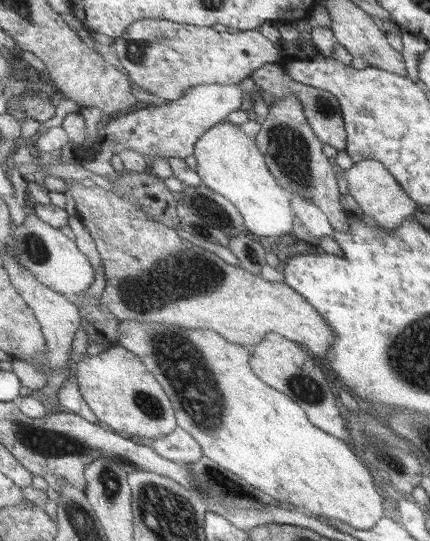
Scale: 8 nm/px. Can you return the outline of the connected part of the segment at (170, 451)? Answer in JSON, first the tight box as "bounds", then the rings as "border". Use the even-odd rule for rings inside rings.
{"bounds":[151,426,205,463],"border":[[[180,426],[166,436],[153,439],[151,446],[160,456],[177,463],[197,463],[205,455],[200,443]]]}

